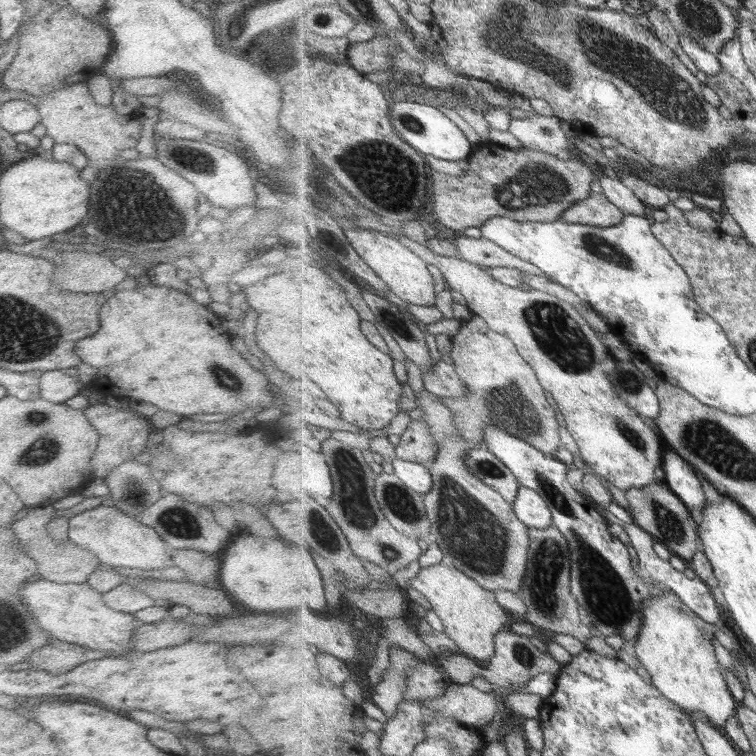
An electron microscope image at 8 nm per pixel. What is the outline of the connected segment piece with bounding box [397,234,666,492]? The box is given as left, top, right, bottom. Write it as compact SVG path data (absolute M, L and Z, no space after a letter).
M405 234L398 235L397 239L410 250L416 249L420 252L429 265L440 267L449 287L466 297L474 315L482 316L494 331L508 336L518 344L522 354L526 354L526 360L538 372L546 390L550 390L550 394L554 396L566 418L569 432L579 445L583 460L590 464L594 471L626 492L650 486L656 482L656 470L658 466L663 465L666 443L660 432L654 432L650 426L647 426L644 418L620 396L610 373L602 365L606 357L610 356L610 348L600 340L598 332L581 311L570 302L548 292L535 289L528 291L522 286L507 286L493 278L488 271L483 270L482 266L467 262L459 256L439 255L420 243L414 243Z

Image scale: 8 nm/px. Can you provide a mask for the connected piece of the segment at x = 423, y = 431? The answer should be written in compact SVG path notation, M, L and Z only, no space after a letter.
M424 418L410 422L397 447L396 457L431 467L438 458L438 443L432 433L432 427Z

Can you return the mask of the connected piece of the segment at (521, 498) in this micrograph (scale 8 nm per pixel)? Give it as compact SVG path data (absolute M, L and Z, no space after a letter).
M523 486L513 502L516 516L529 528L550 528L554 525L553 510L549 501L537 490Z

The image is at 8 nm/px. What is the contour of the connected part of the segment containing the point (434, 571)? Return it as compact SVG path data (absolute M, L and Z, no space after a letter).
M444 563L422 568L409 584L424 594L443 618L447 634L457 643L459 651L472 659L489 661L497 653L497 636L508 629L508 612L500 606L494 591L486 589L458 567Z

